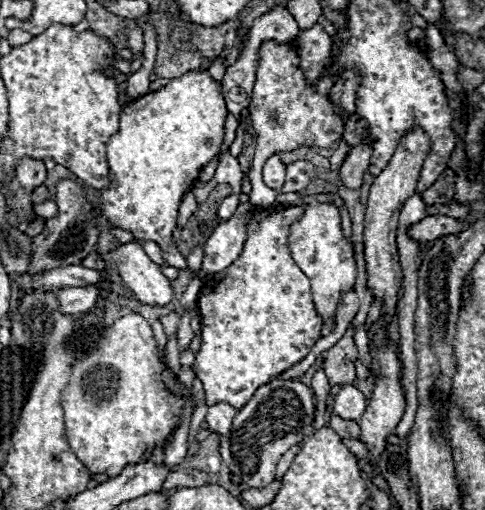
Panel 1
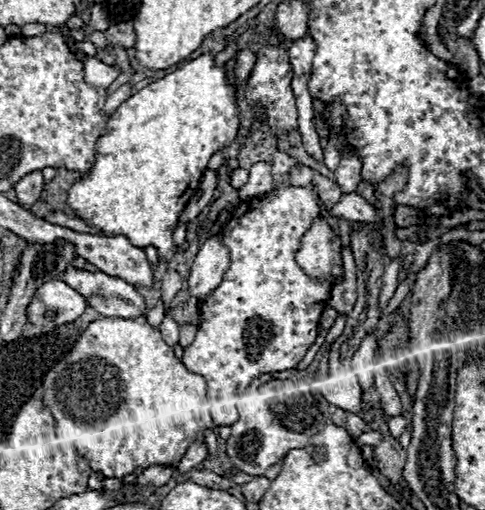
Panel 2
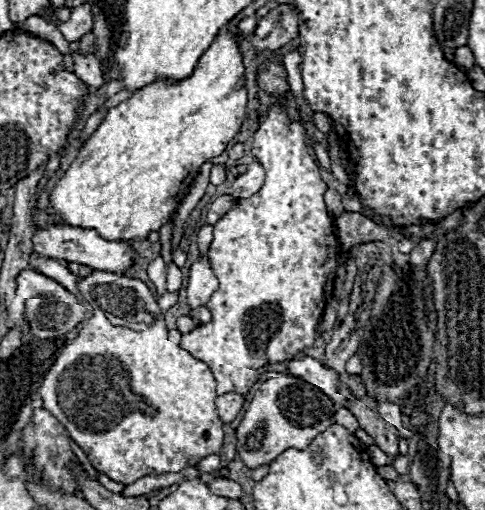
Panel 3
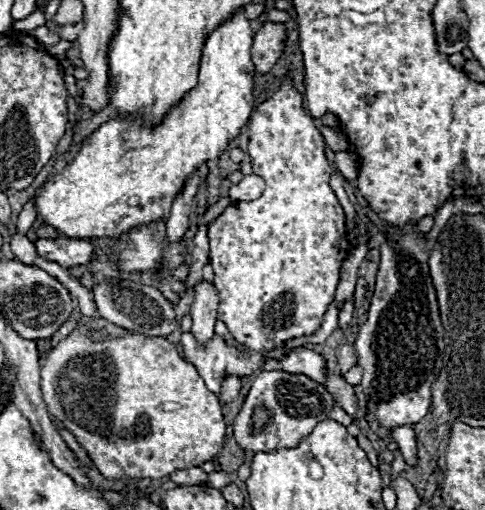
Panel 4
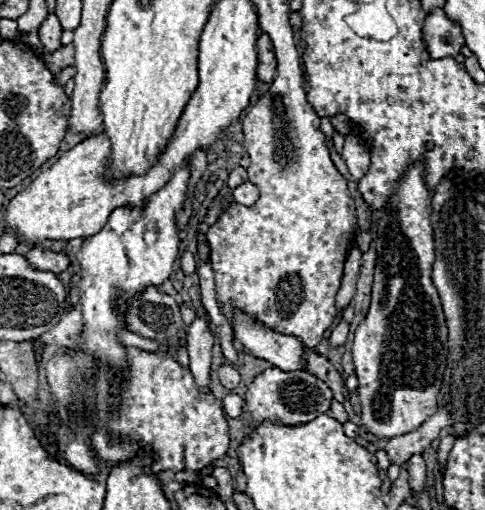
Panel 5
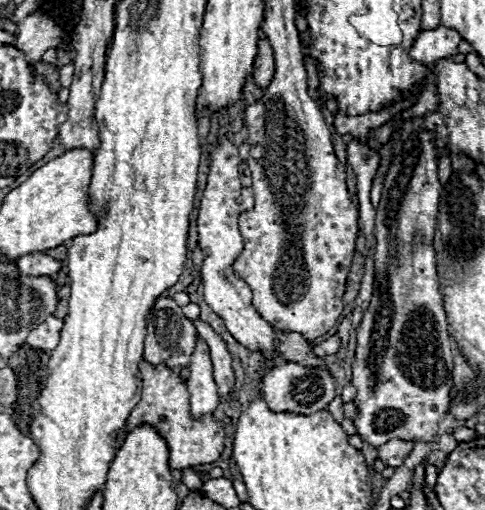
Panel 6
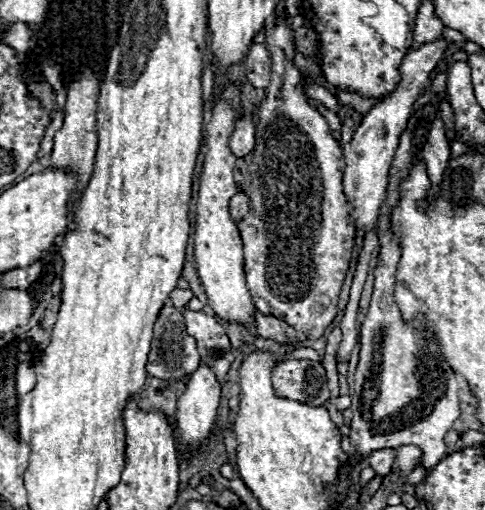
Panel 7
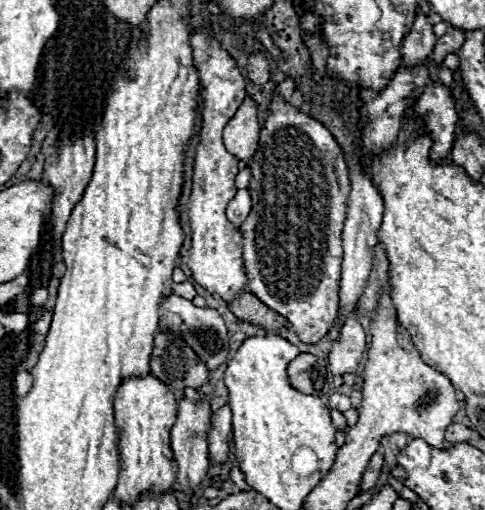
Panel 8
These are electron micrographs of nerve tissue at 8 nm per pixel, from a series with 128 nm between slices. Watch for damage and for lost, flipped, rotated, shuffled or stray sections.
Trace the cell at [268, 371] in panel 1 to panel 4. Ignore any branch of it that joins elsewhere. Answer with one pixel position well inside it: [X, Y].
[277, 261]

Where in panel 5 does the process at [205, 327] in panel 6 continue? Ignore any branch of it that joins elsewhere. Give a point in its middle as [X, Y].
[229, 378]

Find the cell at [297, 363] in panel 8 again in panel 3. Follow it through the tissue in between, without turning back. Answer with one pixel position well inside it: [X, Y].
[288, 412]

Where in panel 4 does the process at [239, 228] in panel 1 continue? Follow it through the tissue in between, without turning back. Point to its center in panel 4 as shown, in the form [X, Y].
[204, 310]

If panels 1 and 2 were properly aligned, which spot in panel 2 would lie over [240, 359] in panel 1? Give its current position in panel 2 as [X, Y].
[237, 360]

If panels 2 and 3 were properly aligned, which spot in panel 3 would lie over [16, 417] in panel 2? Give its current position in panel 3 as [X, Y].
[24, 418]

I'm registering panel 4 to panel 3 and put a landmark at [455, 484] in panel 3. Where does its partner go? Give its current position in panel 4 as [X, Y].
[450, 482]

